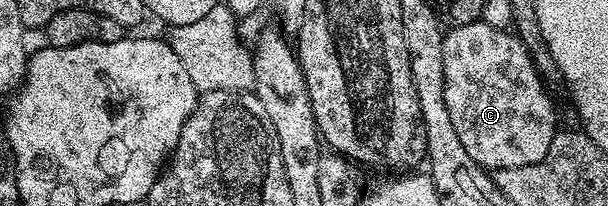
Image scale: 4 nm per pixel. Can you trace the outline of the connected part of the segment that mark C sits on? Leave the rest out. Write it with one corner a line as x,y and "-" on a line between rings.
484,21
451,27
443,37
443,56
445,109
449,109
449,121
453,129
457,129
457,137
461,137
461,145
465,145
465,153
469,153
479,167
494,173
540,163
551,154
551,142
557,130
555,103
543,84
544,76
535,66
534,54
518,35

